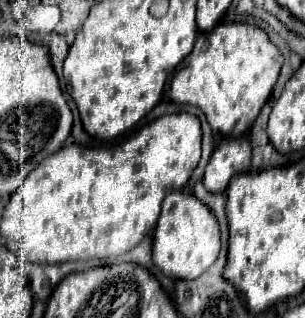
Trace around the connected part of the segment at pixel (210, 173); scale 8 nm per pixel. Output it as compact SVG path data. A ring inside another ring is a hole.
M234 138L222 142L204 172L204 188L212 194L226 192L230 180L250 168L250 142L246 138Z

